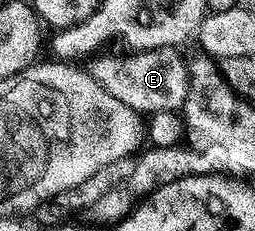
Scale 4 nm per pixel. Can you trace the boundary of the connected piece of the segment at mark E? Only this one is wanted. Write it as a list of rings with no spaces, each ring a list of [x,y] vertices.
[[[160,47],[159,49],[139,49],[137,51],[126,51],[123,57],[117,57],[116,54],[110,53],[107,57],[95,56],[94,62],[88,65],[88,71],[92,75],[92,79],[96,79],[96,83],[100,83],[100,87],[104,87],[104,91],[108,91],[108,95],[116,95],[116,99],[120,99],[120,103],[132,107],[136,112],[143,115],[153,115],[156,113],[169,113],[171,111],[181,110],[186,92],[188,91],[188,65],[177,48]]]

